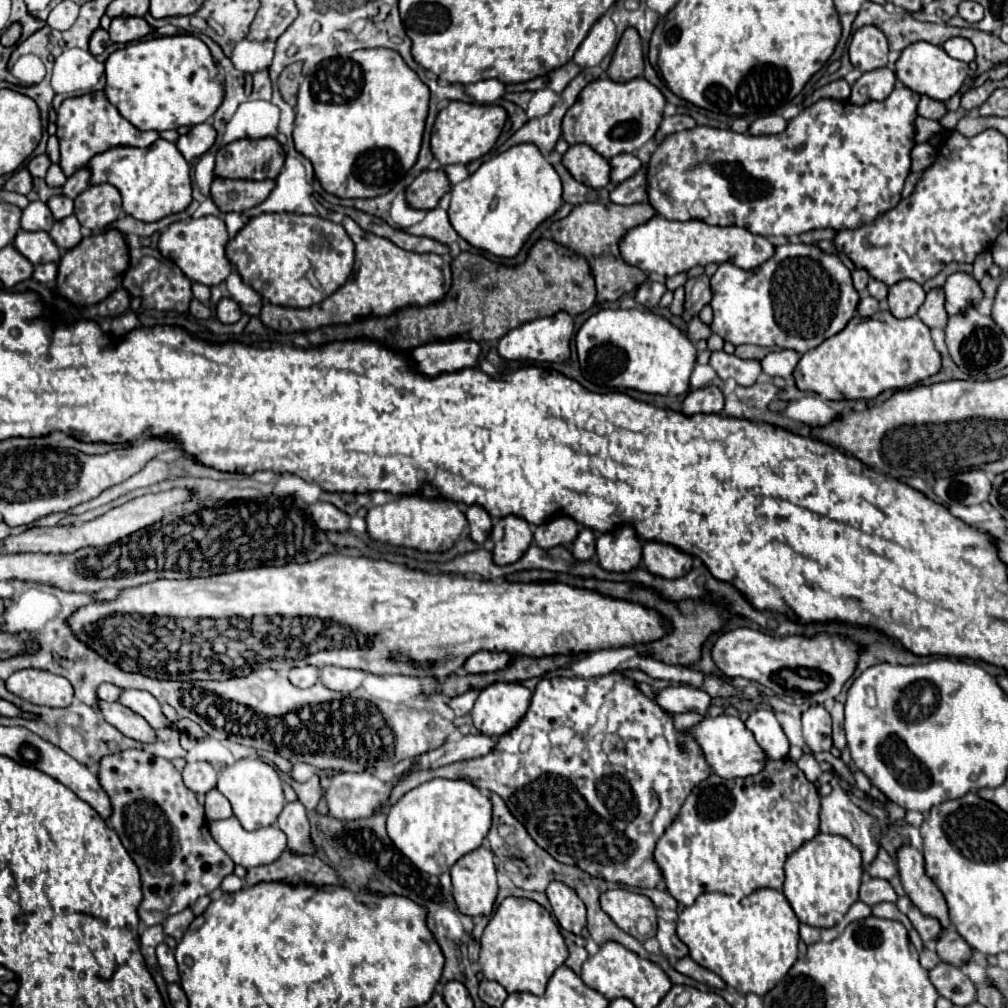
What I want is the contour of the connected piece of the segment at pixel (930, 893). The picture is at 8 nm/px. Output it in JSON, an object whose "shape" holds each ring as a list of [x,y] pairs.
{"shape":[[[905,844],[897,850],[897,866],[901,884],[911,898],[911,902],[927,916],[937,918],[943,926],[949,924],[947,914],[947,902],[941,894],[941,890],[935,886],[935,882],[925,874],[925,860],[923,854],[913,848],[911,844]]]}

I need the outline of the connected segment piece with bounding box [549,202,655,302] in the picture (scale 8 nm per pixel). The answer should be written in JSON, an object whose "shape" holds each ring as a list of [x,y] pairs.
{"shape":[[[585,202],[575,206],[569,212],[569,216],[553,222],[549,230],[551,230],[551,238],[557,244],[589,258],[589,266],[597,286],[597,302],[607,302],[607,300],[617,300],[623,294],[631,294],[633,290],[639,288],[639,284],[647,280],[645,272],[641,272],[635,266],[627,266],[619,258],[617,240],[625,234],[625,230],[649,222],[653,216],[655,216],[655,210],[651,210],[647,202],[639,202],[631,206],[619,206],[613,202]]]}

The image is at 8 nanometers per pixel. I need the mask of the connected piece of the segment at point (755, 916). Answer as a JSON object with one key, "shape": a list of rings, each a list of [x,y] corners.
{"shape":[[[759,888],[737,900],[721,892],[701,894],[677,920],[677,936],[689,946],[689,956],[721,976],[741,994],[767,994],[797,960],[800,922],[781,890]]]}

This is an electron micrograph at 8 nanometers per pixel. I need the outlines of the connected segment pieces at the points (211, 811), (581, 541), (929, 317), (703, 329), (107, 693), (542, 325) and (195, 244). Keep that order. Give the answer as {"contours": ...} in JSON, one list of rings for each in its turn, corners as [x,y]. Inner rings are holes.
{"contours":[[[[217,788],[207,792],[205,812],[207,812],[207,820],[223,820],[223,818],[231,818],[233,816],[229,800]]],[[[583,528],[575,542],[573,542],[573,554],[579,560],[591,560],[595,556],[595,538],[597,534],[591,528]]],[[[933,288],[927,292],[927,298],[923,306],[919,308],[917,316],[929,326],[929,328],[943,328],[947,324],[947,312],[945,312],[945,292],[943,288]]],[[[693,316],[691,318],[691,322],[689,322],[689,336],[693,338],[693,340],[701,340],[701,338],[709,338],[713,332],[711,332],[711,328],[707,326],[707,324],[703,324],[701,320],[699,320],[699,316]]],[[[101,684],[97,688],[97,696],[101,700],[107,700],[107,702],[115,702],[119,698],[119,694],[121,694],[121,688],[115,684]]],[[[557,312],[547,318],[537,318],[509,330],[499,340],[499,354],[505,360],[535,360],[535,362],[565,362],[569,358],[569,342],[573,336],[573,318],[567,312]]],[[[203,216],[173,222],[159,238],[159,252],[167,258],[175,258],[177,266],[193,280],[205,286],[215,286],[223,282],[231,272],[231,262],[225,256],[225,246],[229,242],[225,224],[219,216]]]]}

